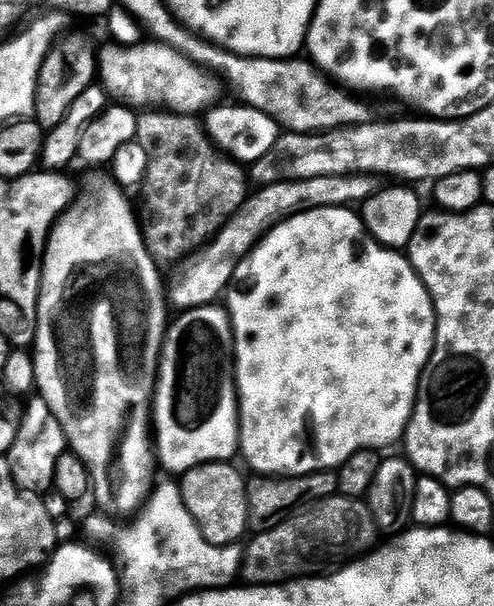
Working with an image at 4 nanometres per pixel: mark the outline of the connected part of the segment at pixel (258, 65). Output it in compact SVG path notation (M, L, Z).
M220 52L216 62L234 81L240 82L239 101L270 115L285 131L293 134L318 134L369 121L367 108L356 99L359 97L329 80L324 71L319 70L311 60L300 56L245 58L239 53Z

